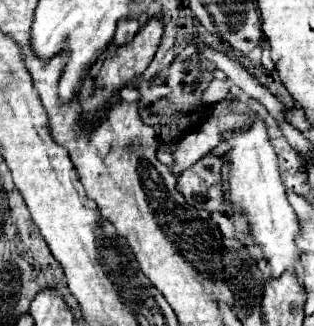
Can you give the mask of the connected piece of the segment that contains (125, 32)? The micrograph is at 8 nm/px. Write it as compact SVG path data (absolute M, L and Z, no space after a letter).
M130 20L130 22L122 22L122 24L118 24L118 30L116 30L116 38L114 38L114 42L116 42L116 46L118 44L128 44L136 34L138 34L138 30L140 30L140 26L138 26L138 22L136 20Z

